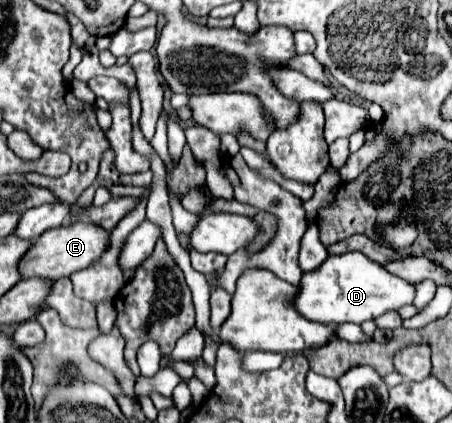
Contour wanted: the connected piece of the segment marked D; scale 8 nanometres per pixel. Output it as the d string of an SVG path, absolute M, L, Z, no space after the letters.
M347 252L341 256L329 256L319 268L303 272L297 284L297 300L293 304L301 316L313 322L363 324L365 320L379 318L387 310L399 310L401 306L411 304L413 298L415 290L409 282L389 274L381 264L369 260L361 252Z

